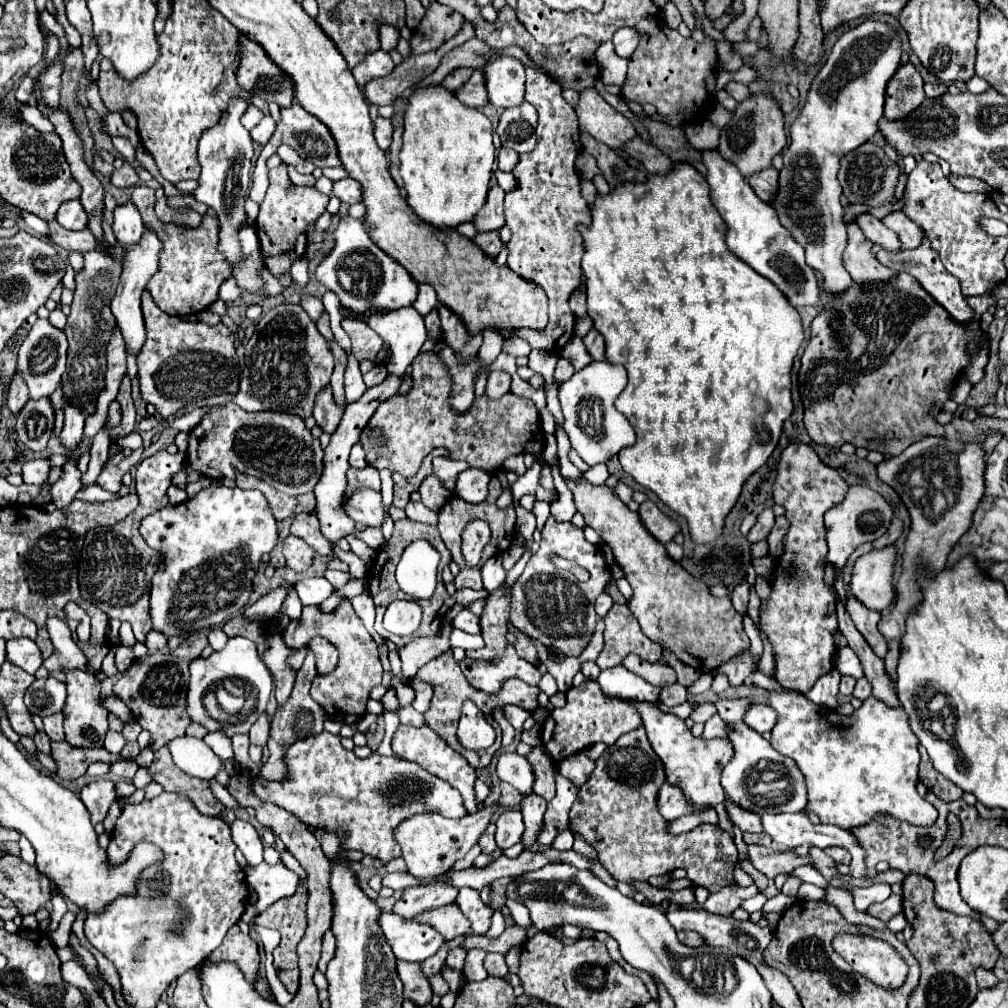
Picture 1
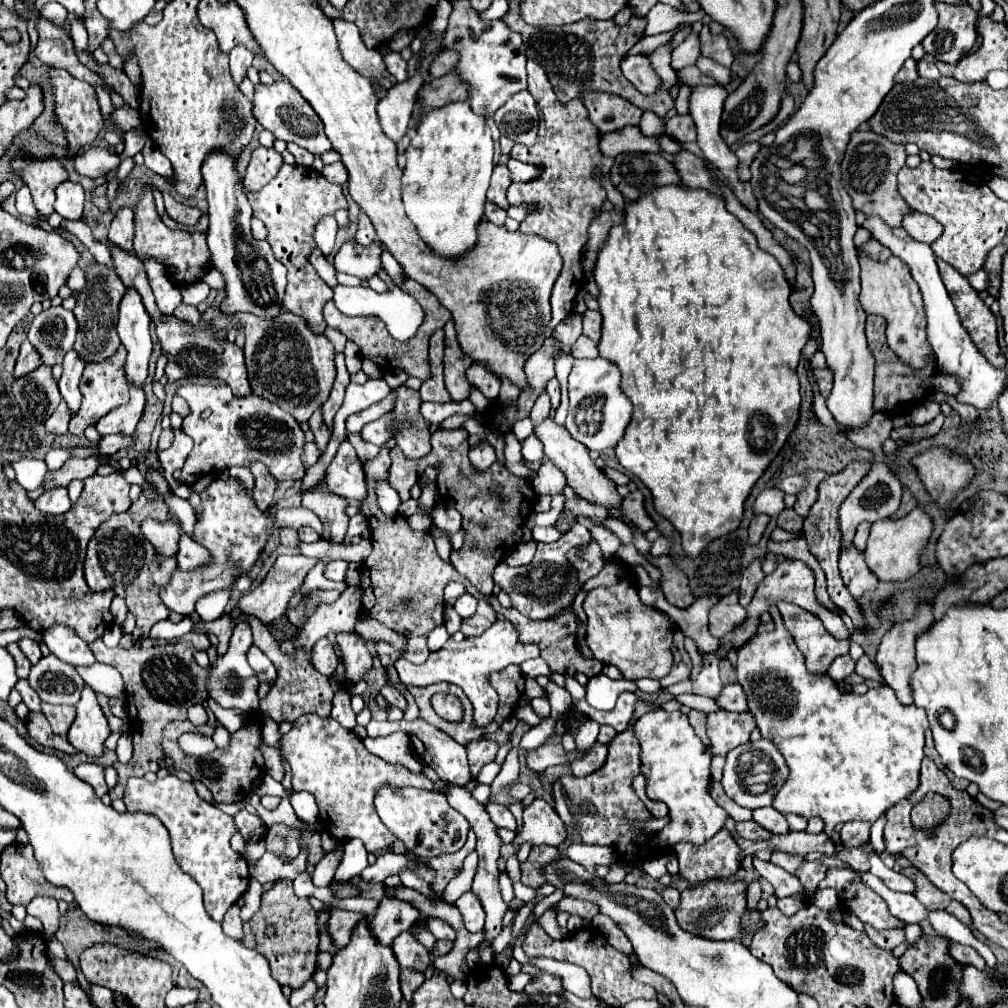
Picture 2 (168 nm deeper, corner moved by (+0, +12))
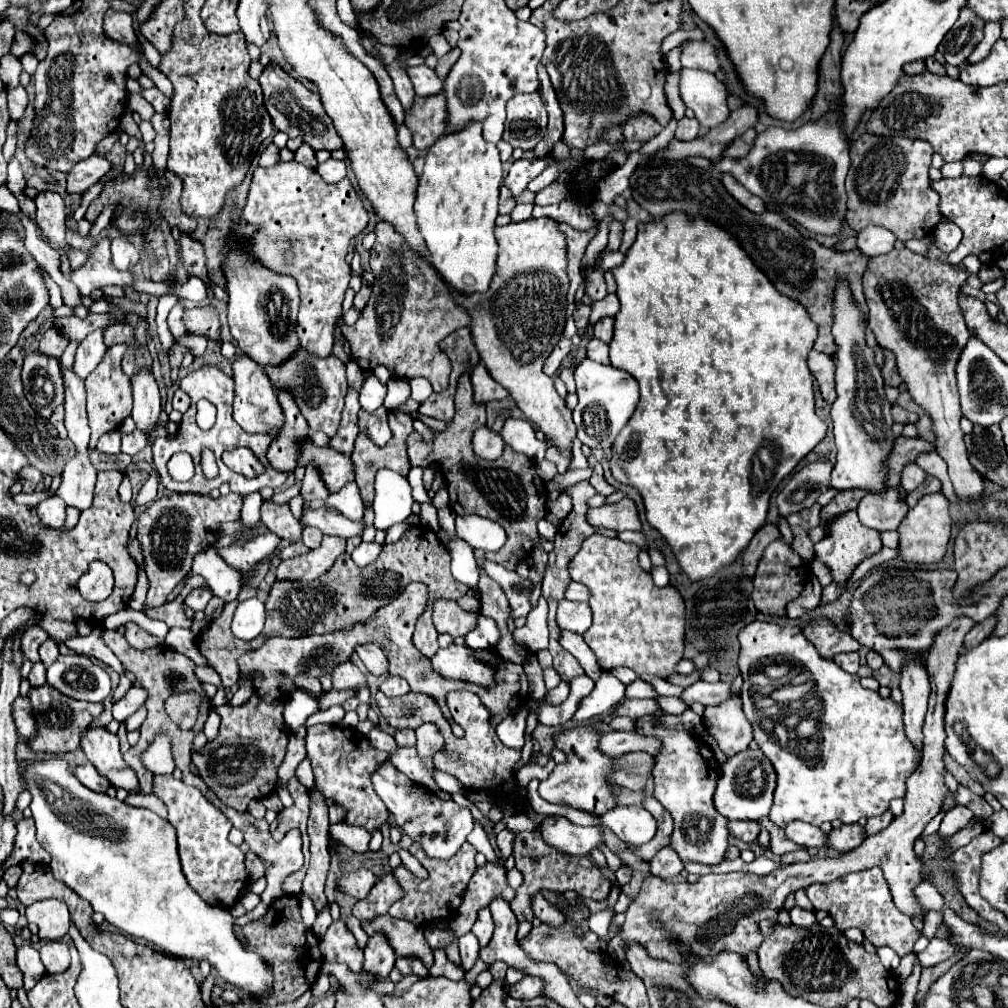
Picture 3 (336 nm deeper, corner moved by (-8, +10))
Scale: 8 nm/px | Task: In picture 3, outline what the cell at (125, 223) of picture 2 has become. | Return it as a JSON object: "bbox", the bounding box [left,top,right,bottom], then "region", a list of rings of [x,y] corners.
{"bbox":[111,237,139,271],"region":[[[123,237],[111,241],[111,255],[113,255],[113,265],[119,271],[127,271],[139,261],[139,251]]]}

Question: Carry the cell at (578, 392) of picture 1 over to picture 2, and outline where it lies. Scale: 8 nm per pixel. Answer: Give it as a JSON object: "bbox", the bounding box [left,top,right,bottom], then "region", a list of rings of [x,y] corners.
{"bbox":[567,357,633,451],"region":[[[603,357],[595,359],[575,359],[569,375],[569,415],[567,415],[567,431],[583,443],[589,451],[603,451],[615,447],[627,425],[631,423],[633,405],[619,389],[621,373],[613,361]]]}

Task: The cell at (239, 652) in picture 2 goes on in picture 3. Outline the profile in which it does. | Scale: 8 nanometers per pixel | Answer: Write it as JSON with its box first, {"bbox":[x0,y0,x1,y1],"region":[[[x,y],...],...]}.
{"bbox":[231,597,265,641],"region":[[[251,597],[237,605],[231,630],[235,637],[250,641],[263,631],[263,623],[265,623],[265,607],[257,597]]]}

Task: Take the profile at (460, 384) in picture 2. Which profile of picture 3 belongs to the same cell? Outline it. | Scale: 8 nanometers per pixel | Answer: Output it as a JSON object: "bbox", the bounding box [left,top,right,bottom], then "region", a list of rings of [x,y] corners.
{"bbox":[409,373,547,571],"region":[[[463,373],[463,377],[459,379],[459,387],[455,393],[455,417],[447,423],[447,429],[441,431],[431,443],[429,443],[429,453],[419,453],[419,441],[413,437],[409,439],[409,443],[415,441],[415,447],[409,447],[409,461],[413,467],[427,467],[429,463],[439,463],[443,477],[445,477],[445,487],[449,491],[449,507],[457,513],[457,515],[479,515],[479,517],[487,517],[499,525],[503,525],[505,533],[507,533],[507,543],[497,551],[497,553],[487,553],[489,561],[495,561],[503,567],[509,567],[509,571],[515,571],[517,563],[521,559],[525,559],[533,547],[539,541],[539,533],[537,533],[537,521],[545,517],[545,503],[547,503],[547,491],[545,491],[545,483],[541,479],[537,479],[537,473],[533,475],[533,461],[527,455],[515,453],[511,447],[505,447],[503,455],[497,461],[483,461],[475,455],[473,447],[471,447],[471,437],[473,431],[485,425],[485,405],[477,405],[473,401],[473,389],[471,389],[471,381],[469,375]]]}

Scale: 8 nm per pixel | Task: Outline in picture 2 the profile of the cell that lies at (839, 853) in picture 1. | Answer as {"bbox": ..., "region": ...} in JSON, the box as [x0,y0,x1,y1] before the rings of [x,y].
{"bbox":[839,821,871,849],"region":[[[855,821],[855,823],[845,823],[839,829],[839,837],[845,849],[853,849],[855,845],[863,845],[869,839],[869,829],[871,823],[863,823],[863,821]]]}

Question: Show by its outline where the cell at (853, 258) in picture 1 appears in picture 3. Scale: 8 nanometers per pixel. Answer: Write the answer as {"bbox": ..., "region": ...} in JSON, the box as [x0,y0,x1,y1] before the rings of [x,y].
{"bbox":[863,249,985,501],"region":[[[901,249],[901,263],[867,265],[863,291],[869,307],[869,325],[877,343],[895,355],[899,377],[907,385],[911,399],[931,417],[935,451],[949,467],[955,493],[963,501],[979,501],[985,491],[985,479],[971,467],[967,457],[963,431],[959,427],[963,415],[955,379],[959,351],[963,351],[971,337],[959,307],[959,295],[965,281],[967,271],[963,267]]]}

